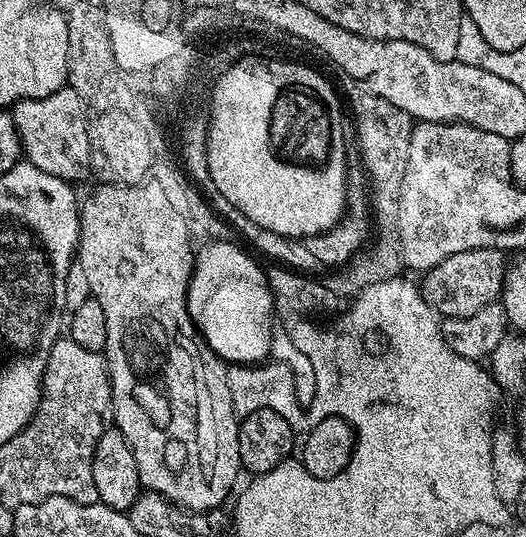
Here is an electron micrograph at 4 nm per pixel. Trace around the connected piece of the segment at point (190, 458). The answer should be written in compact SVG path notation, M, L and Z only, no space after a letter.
M99 183L99 188L87 200L80 204L80 219L78 221L78 247L76 249L76 263L84 266L84 275L88 278L90 295L93 300L100 302L104 309L108 338L104 355L106 369L110 375L110 406L112 409L112 424L124 434L128 446L132 446L132 454L136 458L136 470L147 492L159 492L166 500L187 512L213 512L223 507L226 495L235 491L234 483L238 480L238 472L242 468L240 450L238 449L238 421L232 406L232 394L228 390L226 377L227 365L212 349L207 347L206 339L198 333L198 327L192 322L190 311L186 305L186 291L190 285L190 276L194 272L194 256L187 252L184 227L176 212L170 208L166 196L155 184L149 187L140 185L118 185Z

